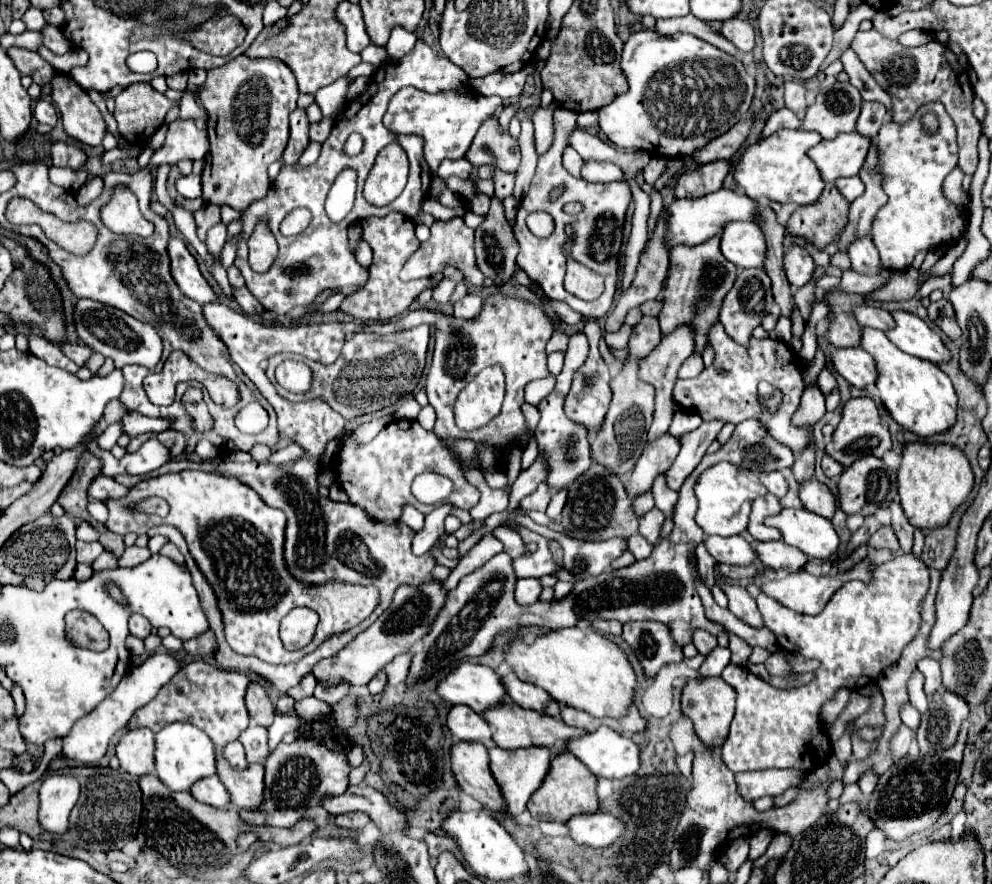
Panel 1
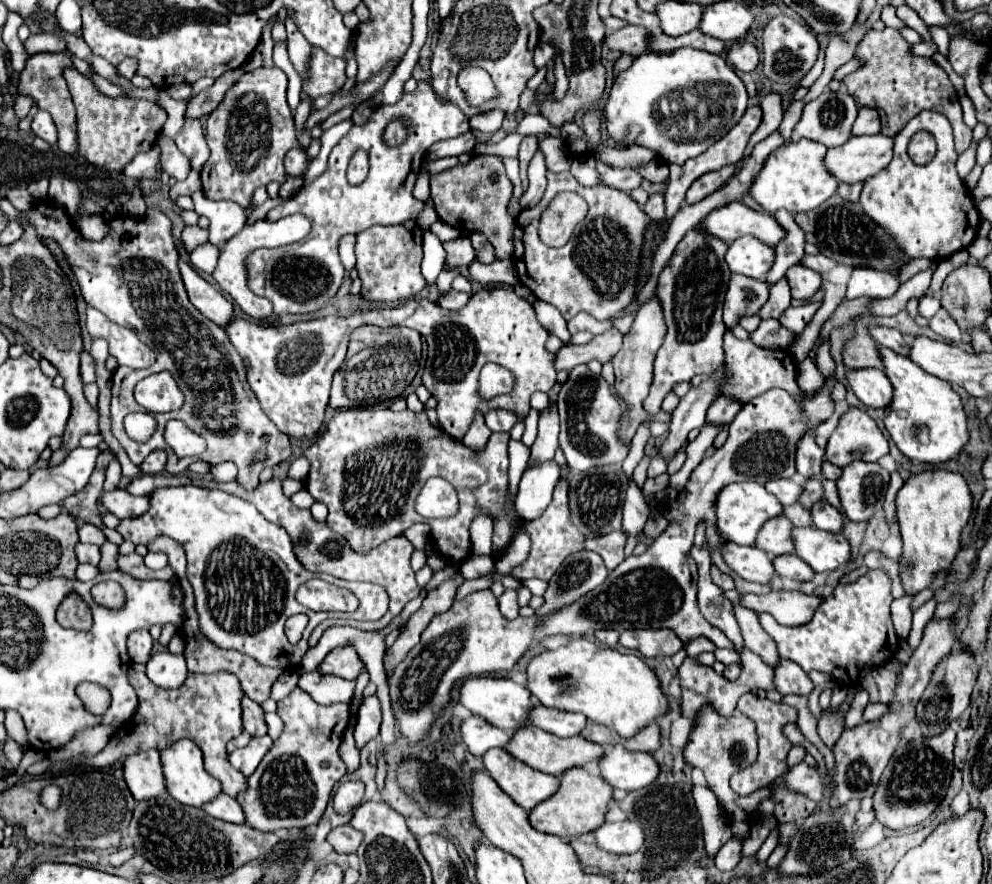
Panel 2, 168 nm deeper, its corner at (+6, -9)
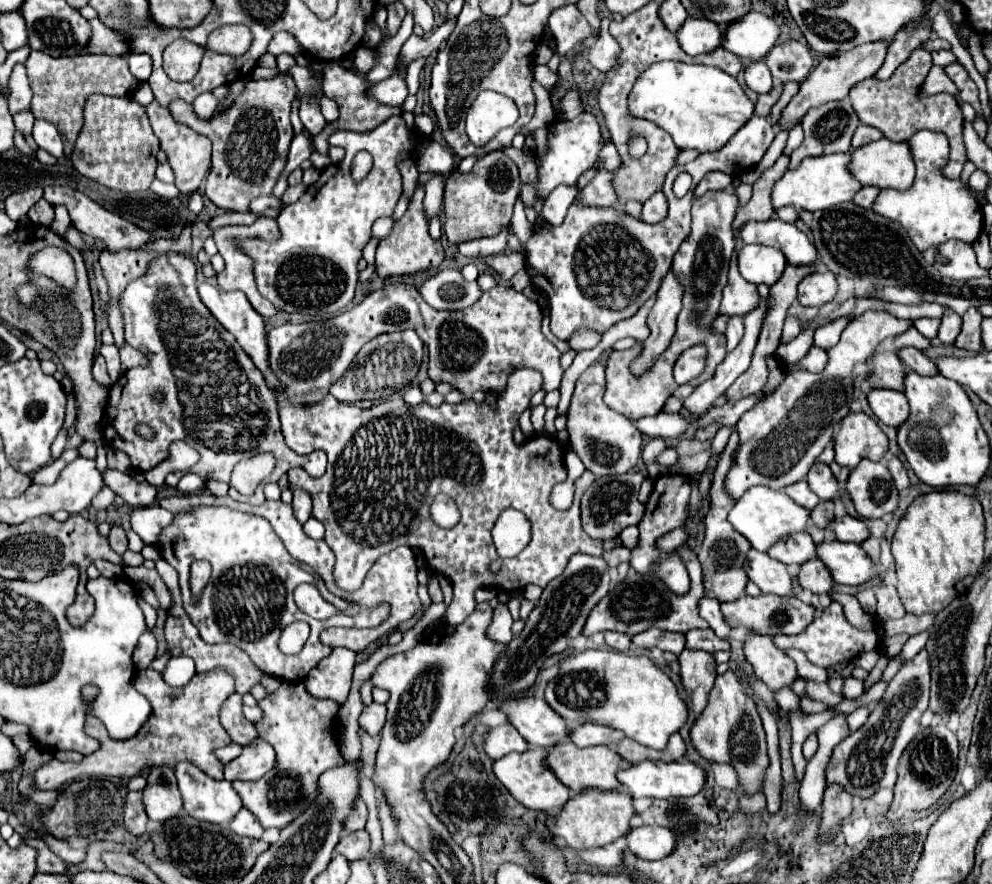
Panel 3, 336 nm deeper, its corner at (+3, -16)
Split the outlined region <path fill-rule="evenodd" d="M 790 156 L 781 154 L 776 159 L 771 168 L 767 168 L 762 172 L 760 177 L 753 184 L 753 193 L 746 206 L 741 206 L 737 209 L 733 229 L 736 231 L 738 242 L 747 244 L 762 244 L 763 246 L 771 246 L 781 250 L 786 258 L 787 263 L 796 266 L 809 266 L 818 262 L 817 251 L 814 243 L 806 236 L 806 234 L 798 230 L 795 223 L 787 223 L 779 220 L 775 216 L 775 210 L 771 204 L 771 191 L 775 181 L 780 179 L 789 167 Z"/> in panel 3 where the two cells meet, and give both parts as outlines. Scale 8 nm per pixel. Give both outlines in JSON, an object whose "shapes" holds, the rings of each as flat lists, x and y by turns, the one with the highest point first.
{"shapes":[[[781,154,771,168,762,172,753,184,753,193,746,206,737,209,733,229,737,232,743,224,749,221,769,220,775,216,775,210,771,204,771,191,775,181,780,179,789,167,790,156]],[[777,216,763,221,749,221,736,232,738,242,762,244,781,250,787,263,809,266,818,262,814,243,806,234,798,230,795,223,779,220]]]}

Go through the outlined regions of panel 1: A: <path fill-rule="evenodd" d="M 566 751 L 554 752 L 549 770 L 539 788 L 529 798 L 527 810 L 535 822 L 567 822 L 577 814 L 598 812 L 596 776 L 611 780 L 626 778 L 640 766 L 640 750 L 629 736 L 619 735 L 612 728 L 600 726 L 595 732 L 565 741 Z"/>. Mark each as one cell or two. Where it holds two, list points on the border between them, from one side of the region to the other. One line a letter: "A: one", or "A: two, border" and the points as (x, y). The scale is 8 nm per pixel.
A: two, border (566, 751), (570, 751), (595, 776)

